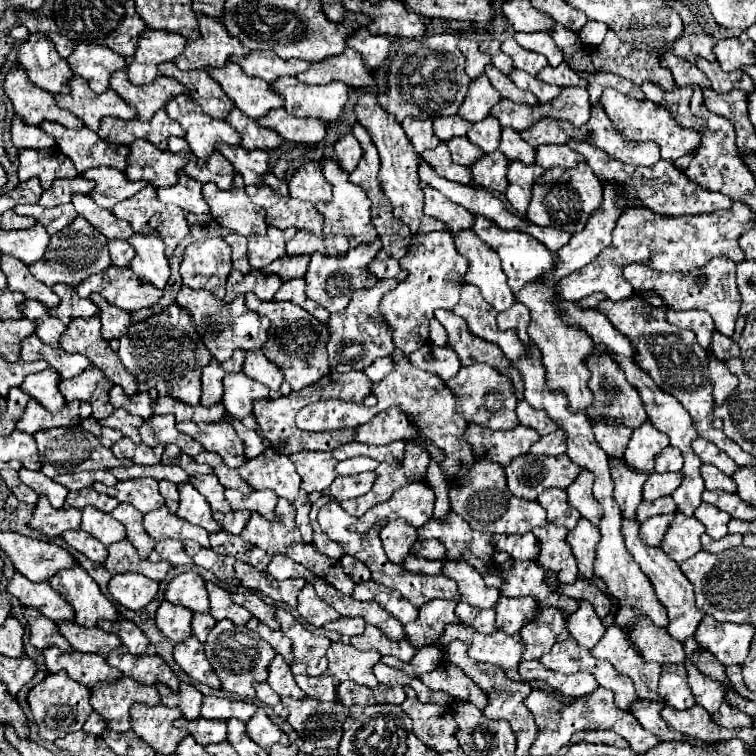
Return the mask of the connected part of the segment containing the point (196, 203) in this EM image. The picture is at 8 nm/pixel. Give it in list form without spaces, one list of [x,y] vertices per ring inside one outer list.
[[[181,172],[179,182],[175,186],[157,188],[157,196],[159,196],[161,202],[165,202],[165,204],[177,204],[185,212],[207,214],[207,202],[203,200],[201,188],[203,188],[203,184],[195,182],[193,178],[185,176],[185,182],[183,182],[183,172]]]

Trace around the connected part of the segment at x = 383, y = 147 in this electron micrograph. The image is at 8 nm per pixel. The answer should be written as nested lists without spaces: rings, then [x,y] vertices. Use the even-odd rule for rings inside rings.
[[[361,94],[355,106],[355,114],[357,114],[357,122],[371,134],[379,156],[381,156],[381,170],[379,170],[379,182],[381,182],[381,190],[385,192],[385,196],[389,198],[391,206],[393,206],[393,214],[403,220],[403,224],[407,224],[411,228],[413,234],[427,234],[433,230],[449,230],[447,224],[425,216],[423,214],[423,190],[421,190],[421,180],[419,180],[419,162],[417,162],[417,154],[411,148],[411,142],[407,140],[407,134],[403,132],[401,124],[395,120],[395,116],[391,116],[389,112],[385,112],[377,98],[373,94]]]

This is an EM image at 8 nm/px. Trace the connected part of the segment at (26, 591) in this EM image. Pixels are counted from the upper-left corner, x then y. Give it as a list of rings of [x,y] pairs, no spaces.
[[[15,574],[9,588],[9,594],[13,594],[23,606],[37,608],[43,616],[49,620],[73,620],[73,608],[63,600],[49,582],[31,582],[21,574]]]

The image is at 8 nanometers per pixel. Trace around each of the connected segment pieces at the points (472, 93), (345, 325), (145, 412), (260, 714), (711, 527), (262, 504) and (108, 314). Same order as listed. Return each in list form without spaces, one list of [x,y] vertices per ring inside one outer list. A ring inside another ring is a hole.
[[[483,74],[475,82],[471,82],[471,88],[467,92],[467,98],[463,106],[459,108],[459,116],[469,122],[479,122],[491,114],[491,108],[501,100],[499,92],[491,88],[491,82]]]
[[[379,280],[369,290],[353,292],[351,302],[343,312],[331,314],[331,318],[327,322],[327,330],[331,332],[329,342],[327,342],[331,370],[335,370],[335,372],[365,370],[377,358],[385,358],[385,356],[391,356],[391,352],[395,352],[395,346],[391,340],[391,330],[383,324],[381,314],[377,310],[381,298],[395,286],[397,286],[397,280]]]
[[[113,386],[113,408],[123,408],[127,410],[129,414],[135,414],[135,416],[141,416],[141,418],[151,418],[153,412],[151,412],[151,404],[153,404],[153,398],[147,394],[147,392],[137,392],[135,396],[125,396],[123,388],[119,386]]]
[[[259,708],[255,716],[247,722],[247,734],[261,748],[269,748],[273,744],[285,744],[285,746],[289,744],[287,734],[265,714],[263,708]]]
[[[707,502],[699,504],[699,508],[695,510],[695,518],[699,518],[699,522],[707,528],[707,534],[713,540],[719,540],[727,534],[727,522],[731,520],[731,516],[727,516],[727,512],[719,510]]]
[[[225,490],[225,498],[231,504],[233,510],[251,510],[267,520],[277,520],[275,506],[277,506],[277,496],[275,492],[251,492],[251,494],[241,494],[235,490]]]
[[[93,294],[91,300],[93,300],[93,302],[99,306],[99,310],[101,310],[99,318],[101,318],[101,324],[103,324],[103,328],[101,328],[103,338],[105,338],[105,340],[113,340],[113,338],[125,336],[125,334],[127,334],[127,328],[131,326],[131,314],[115,308],[115,306],[111,306],[111,304],[109,304],[103,296],[99,296],[99,294]]]

